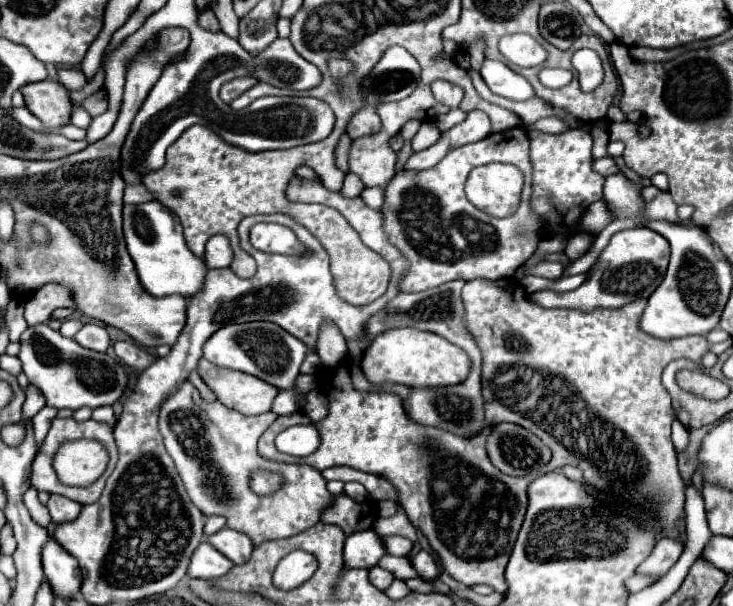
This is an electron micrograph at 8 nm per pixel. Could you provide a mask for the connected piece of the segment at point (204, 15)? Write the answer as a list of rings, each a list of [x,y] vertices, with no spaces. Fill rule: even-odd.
[[[209,9],[199,11],[199,15],[197,15],[197,23],[199,23],[199,27],[203,27],[203,29],[209,29],[209,31],[219,31],[219,23],[217,23],[215,15],[213,15]]]

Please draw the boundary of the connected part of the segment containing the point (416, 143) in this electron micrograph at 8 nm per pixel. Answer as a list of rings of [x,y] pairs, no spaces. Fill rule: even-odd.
[[[423,121],[421,123],[421,129],[417,131],[417,135],[413,137],[413,151],[421,151],[421,149],[427,149],[431,147],[437,139],[439,139],[439,129],[435,127],[433,121]]]

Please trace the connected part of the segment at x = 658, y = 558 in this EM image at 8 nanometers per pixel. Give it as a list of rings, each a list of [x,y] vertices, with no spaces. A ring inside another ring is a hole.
[[[661,537],[657,541],[653,553],[649,555],[649,559],[645,559],[645,563],[641,563],[641,567],[637,571],[661,577],[677,563],[677,559],[681,557],[681,551],[683,551],[683,543],[679,539]]]

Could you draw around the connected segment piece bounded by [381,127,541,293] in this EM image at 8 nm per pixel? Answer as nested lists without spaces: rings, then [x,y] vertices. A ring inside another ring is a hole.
[[[515,127],[503,133],[469,143],[451,151],[437,167],[425,171],[397,171],[387,183],[383,213],[383,231],[387,241],[395,245],[409,261],[407,273],[399,281],[399,293],[417,293],[433,289],[453,279],[509,279],[533,255],[537,239],[537,219],[529,211],[531,197],[531,163],[529,163],[527,131]],[[487,163],[515,165],[525,177],[525,193],[517,211],[497,219],[465,197],[465,179],[471,169]]]

